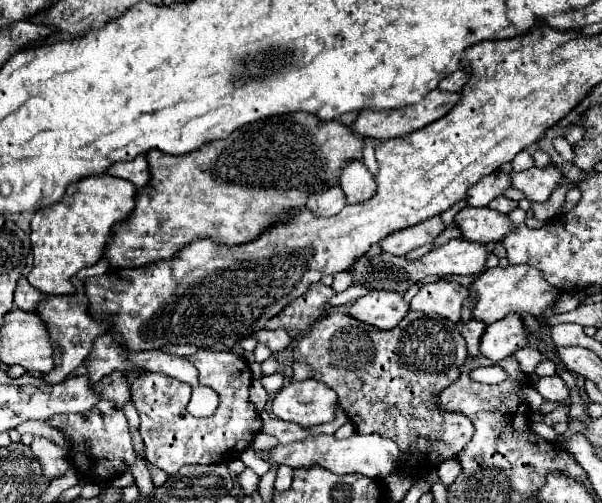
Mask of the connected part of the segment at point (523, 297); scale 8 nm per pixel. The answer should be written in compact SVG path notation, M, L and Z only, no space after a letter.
M510 265L506 269L494 267L482 271L478 277L474 277L468 285L468 299L474 299L472 307L472 319L478 319L486 325L506 317L508 313L530 313L534 317L540 317L544 309L556 299L558 289L546 283L542 273L530 265Z

